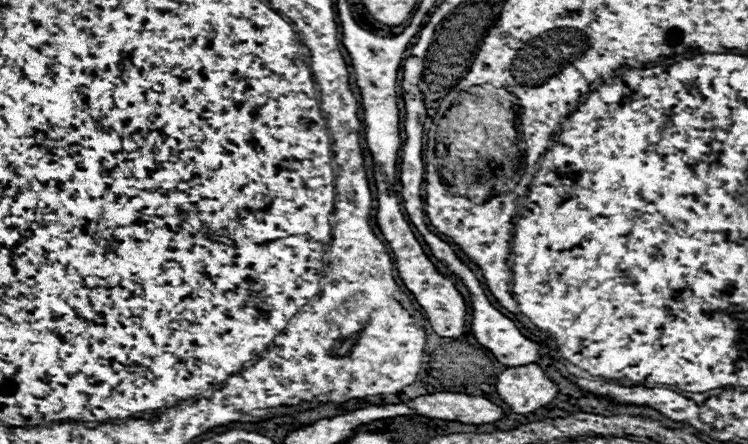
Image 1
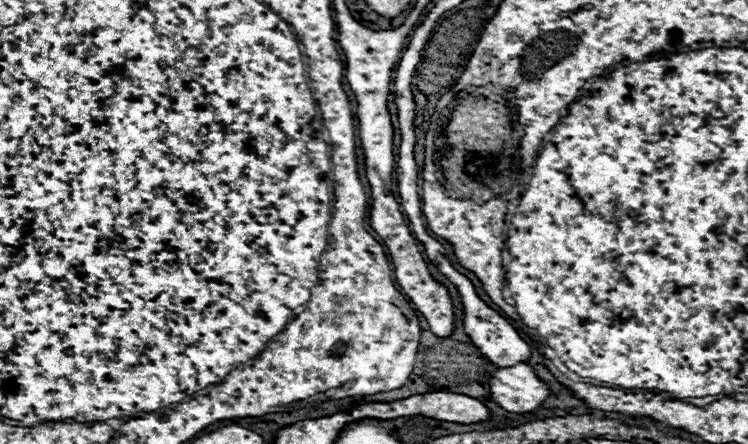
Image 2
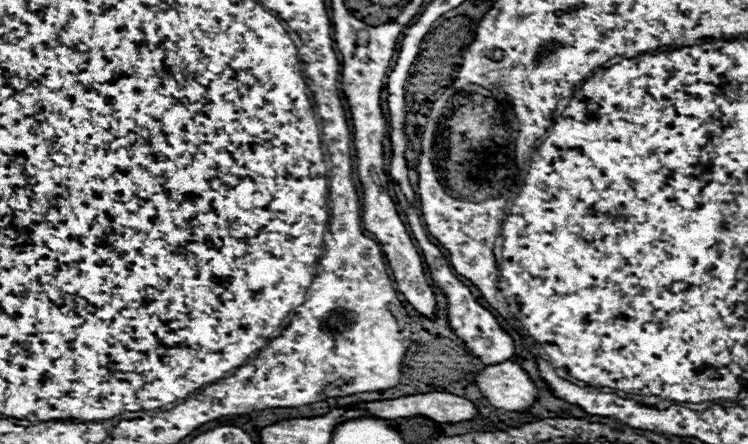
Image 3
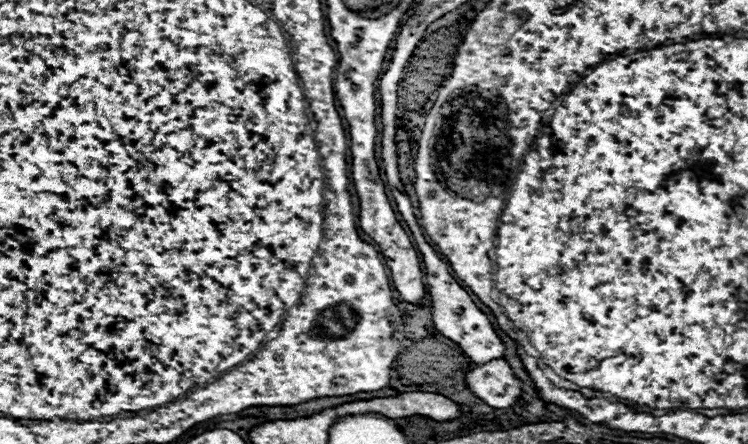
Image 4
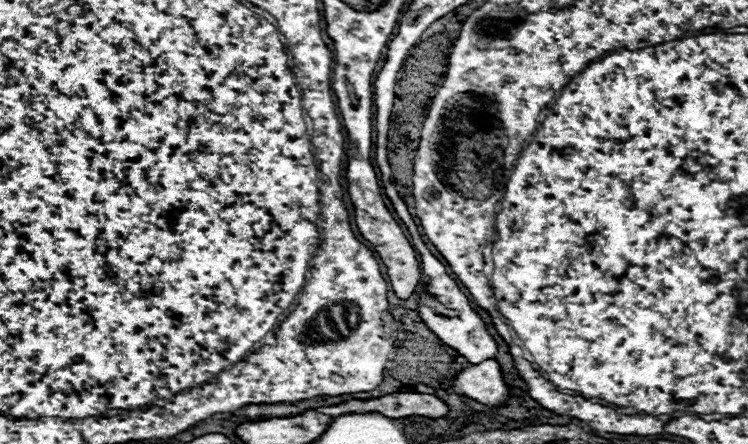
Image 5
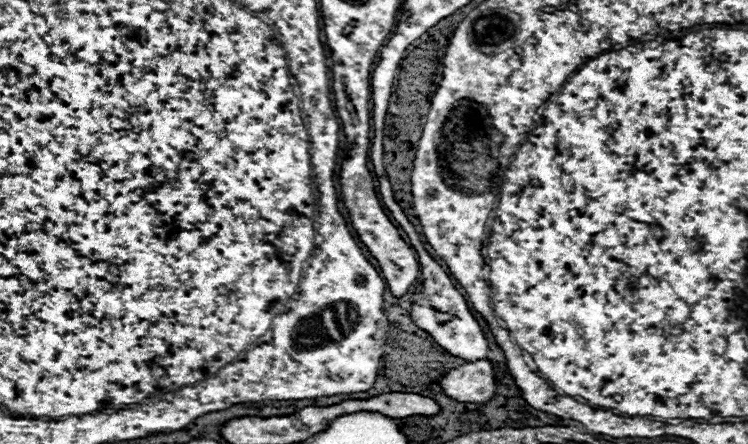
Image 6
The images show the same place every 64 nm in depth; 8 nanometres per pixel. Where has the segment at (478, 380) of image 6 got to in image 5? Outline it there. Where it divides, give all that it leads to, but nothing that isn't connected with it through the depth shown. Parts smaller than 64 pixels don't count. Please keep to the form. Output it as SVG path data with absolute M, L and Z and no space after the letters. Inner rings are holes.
M494 358L464 368L454 380L454 390L488 406L504 404L510 396L510 386L504 382L502 368Z

